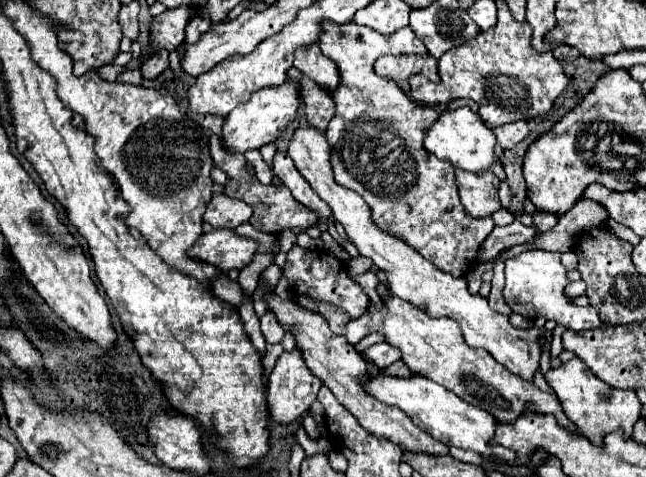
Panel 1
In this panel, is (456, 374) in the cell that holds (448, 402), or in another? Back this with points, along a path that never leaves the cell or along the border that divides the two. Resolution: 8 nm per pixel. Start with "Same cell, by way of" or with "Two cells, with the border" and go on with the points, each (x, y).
Two cells, with the border (427, 378), (439, 385), (443, 385), (443, 387), (458, 395), (463, 401), (467, 401), (467, 403), (476, 407)

